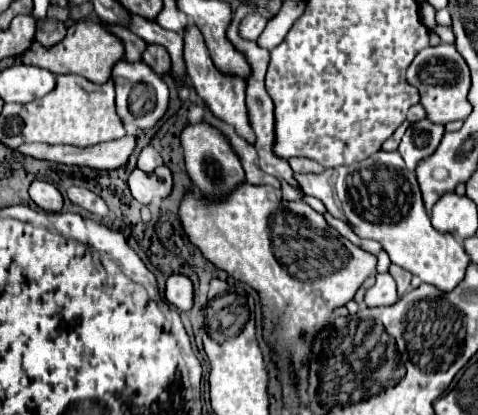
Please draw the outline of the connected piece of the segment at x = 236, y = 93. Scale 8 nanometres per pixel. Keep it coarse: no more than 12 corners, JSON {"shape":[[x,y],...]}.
{"shape":[[198,27],[184,29],[186,75],[218,119],[254,143],[246,83],[216,71]]}

